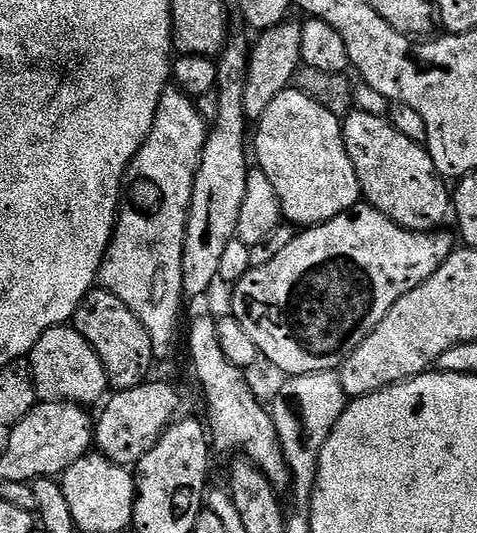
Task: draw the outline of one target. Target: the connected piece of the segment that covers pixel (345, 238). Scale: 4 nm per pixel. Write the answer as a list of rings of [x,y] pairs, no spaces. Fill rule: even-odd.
[[[360,201],[345,213],[341,213],[329,221],[300,230],[295,239],[289,241],[289,245],[285,245],[285,249],[281,249],[281,253],[277,253],[277,257],[273,257],[273,261],[246,271],[234,284],[235,292],[231,295],[230,314],[234,315],[237,321],[241,321],[245,333],[249,333],[253,345],[257,345],[260,356],[264,360],[268,359],[277,370],[284,371],[284,376],[308,375],[310,371],[335,371],[343,366],[343,362],[353,353],[353,349],[357,349],[357,345],[361,345],[361,341],[365,341],[365,337],[369,337],[369,333],[373,333],[373,329],[377,329],[381,317],[385,317],[385,313],[389,313],[389,309],[393,309],[393,305],[397,305],[397,301],[401,301],[401,297],[405,297],[405,293],[417,289],[417,285],[421,285],[426,279],[433,277],[433,273],[437,273],[441,264],[450,257],[453,244],[451,244],[450,237],[443,234],[442,230],[410,231],[394,223],[385,213],[381,213],[370,203]]]

